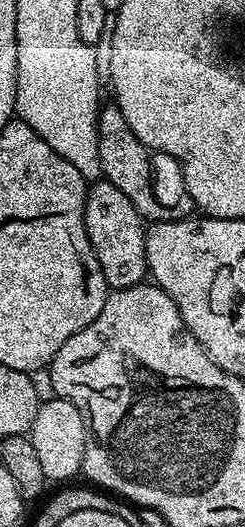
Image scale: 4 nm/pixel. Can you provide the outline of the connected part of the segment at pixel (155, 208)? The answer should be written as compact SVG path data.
M105 104L97 111L97 139L99 140L99 160L104 181L115 184L131 204L150 223L168 222L171 214L153 191L153 166L149 163L150 151L131 132L131 124L123 120L123 112L115 104Z

